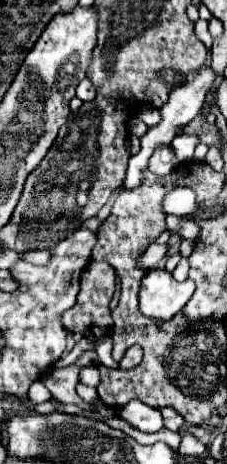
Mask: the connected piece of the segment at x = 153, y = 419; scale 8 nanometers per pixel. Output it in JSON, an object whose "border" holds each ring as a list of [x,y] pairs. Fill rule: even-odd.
{"border":[[[131,400],[119,410],[119,416],[125,418],[133,428],[141,432],[157,432],[163,428],[163,416],[159,410],[143,404],[141,400]]]}

